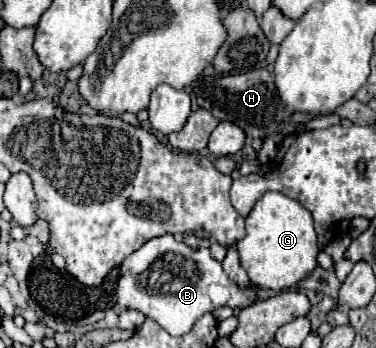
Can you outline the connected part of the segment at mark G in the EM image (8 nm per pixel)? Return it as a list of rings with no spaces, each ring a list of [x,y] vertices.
[[[269,191],[255,203],[245,219],[245,227],[247,235],[237,241],[235,247],[253,285],[271,291],[283,291],[299,285],[315,271],[317,253],[321,247],[313,229],[313,217],[299,201],[293,201],[283,193]]]

